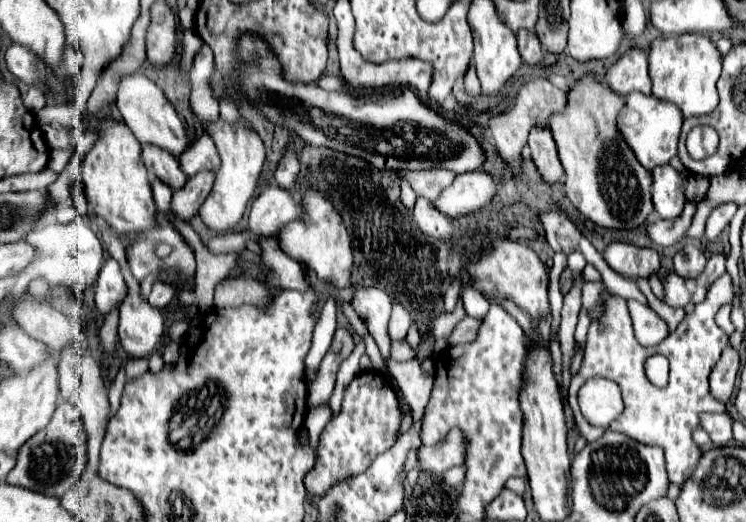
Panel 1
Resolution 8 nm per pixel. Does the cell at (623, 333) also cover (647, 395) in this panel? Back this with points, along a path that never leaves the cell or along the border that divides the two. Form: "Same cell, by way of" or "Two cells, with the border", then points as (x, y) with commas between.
Same cell, by way of (631, 373)

